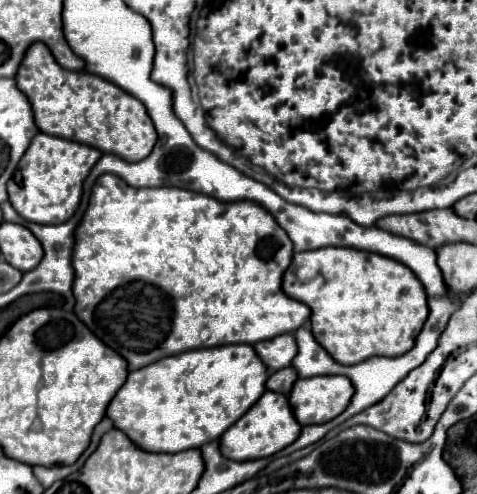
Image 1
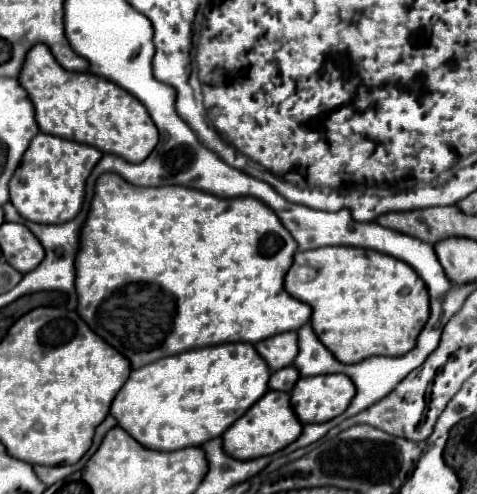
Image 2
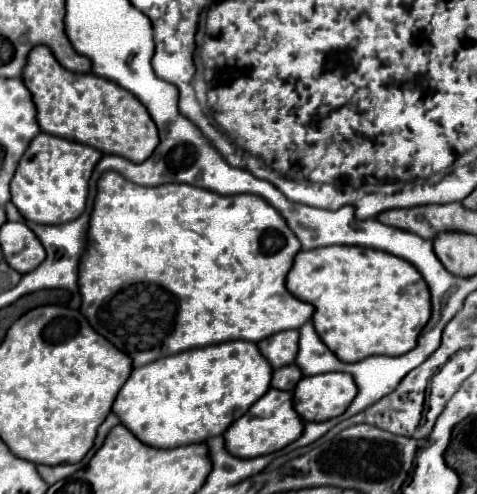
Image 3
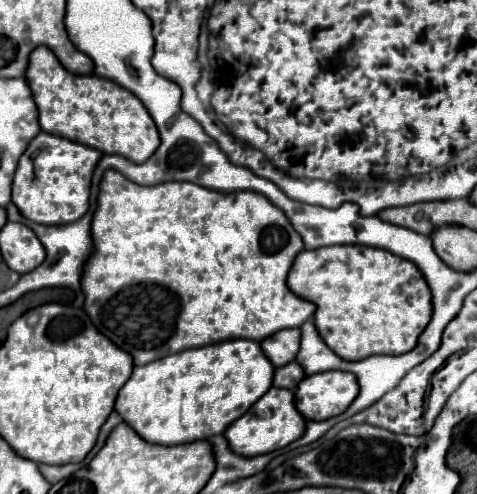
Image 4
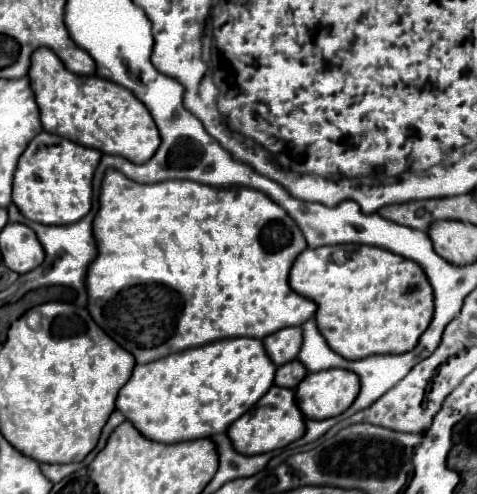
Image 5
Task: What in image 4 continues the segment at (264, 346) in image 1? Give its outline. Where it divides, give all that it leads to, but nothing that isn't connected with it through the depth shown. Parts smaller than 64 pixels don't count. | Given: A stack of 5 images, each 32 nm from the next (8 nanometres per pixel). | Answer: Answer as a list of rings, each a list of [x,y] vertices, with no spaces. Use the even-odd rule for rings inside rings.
[[[290,328],[290,330],[280,330],[260,342],[262,352],[268,356],[274,368],[280,368],[288,362],[292,362],[298,354],[300,348],[300,330]]]

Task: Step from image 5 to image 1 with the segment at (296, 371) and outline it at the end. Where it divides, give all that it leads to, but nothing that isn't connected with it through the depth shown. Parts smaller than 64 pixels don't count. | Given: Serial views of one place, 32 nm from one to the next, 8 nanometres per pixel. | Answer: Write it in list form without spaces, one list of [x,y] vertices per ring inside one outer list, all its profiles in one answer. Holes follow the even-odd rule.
[[[292,366],[276,370],[270,374],[270,378],[266,380],[266,388],[272,392],[280,392],[280,394],[288,394],[292,390],[292,384],[298,380],[298,374]]]

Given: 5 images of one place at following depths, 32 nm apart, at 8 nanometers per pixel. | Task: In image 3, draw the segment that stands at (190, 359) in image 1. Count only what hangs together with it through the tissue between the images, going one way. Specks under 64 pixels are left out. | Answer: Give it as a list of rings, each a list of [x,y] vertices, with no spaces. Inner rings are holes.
[[[222,342],[186,350],[134,368],[120,388],[112,412],[142,444],[178,448],[202,444],[244,416],[270,388],[272,368],[254,342]]]

